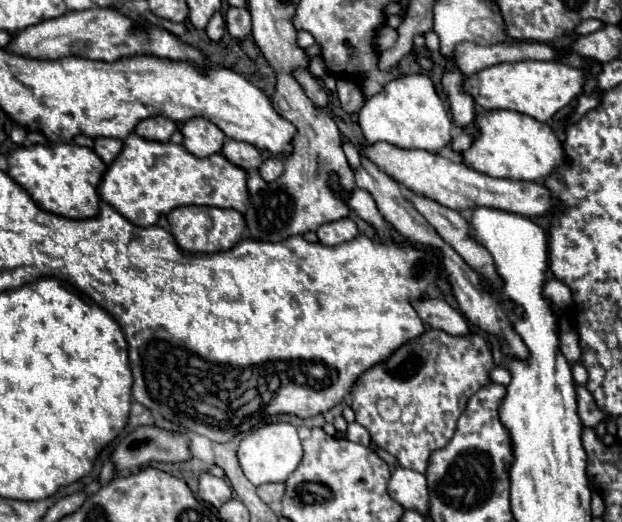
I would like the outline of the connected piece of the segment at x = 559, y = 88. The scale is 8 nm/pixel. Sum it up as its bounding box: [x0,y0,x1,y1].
[466,61,584,121]

